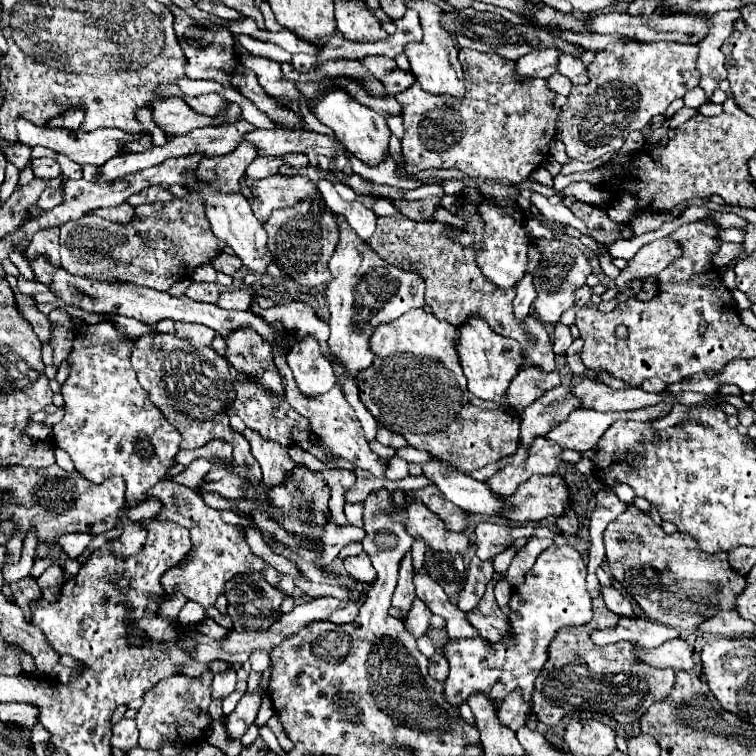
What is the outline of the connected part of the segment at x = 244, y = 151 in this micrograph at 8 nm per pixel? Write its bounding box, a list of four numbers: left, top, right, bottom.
[196,142,260,192]

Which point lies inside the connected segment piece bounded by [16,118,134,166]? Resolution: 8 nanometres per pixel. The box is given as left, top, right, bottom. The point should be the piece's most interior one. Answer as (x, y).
(97, 147)

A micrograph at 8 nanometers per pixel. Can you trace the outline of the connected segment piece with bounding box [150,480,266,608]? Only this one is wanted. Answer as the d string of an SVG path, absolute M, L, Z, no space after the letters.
M164 480L164 484L156 484L156 488L150 490L154 498L158 498L164 508L160 510L158 518L162 520L172 520L178 522L180 526L190 530L190 538L192 538L192 550L188 552L190 562L186 566L176 566L170 568L164 576L162 576L162 584L166 592L182 592L188 600L194 600L198 604L202 604L204 608L208 608L210 604L216 602L216 596L224 592L224 582L228 582L232 576L236 574L244 574L244 572L260 572L264 568L264 560L256 558L250 550L250 546L246 544L244 538L244 530L226 524L220 518L220 512L210 508L208 504L204 504L204 500L200 496L196 496L196 492L192 492L186 486L180 486L172 480Z

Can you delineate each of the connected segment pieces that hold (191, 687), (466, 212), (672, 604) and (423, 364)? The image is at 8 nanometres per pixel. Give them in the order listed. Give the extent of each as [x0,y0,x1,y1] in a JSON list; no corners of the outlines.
[[136,673,212,750],[394,48,562,290],[604,506,746,630],[358,310,520,474]]

